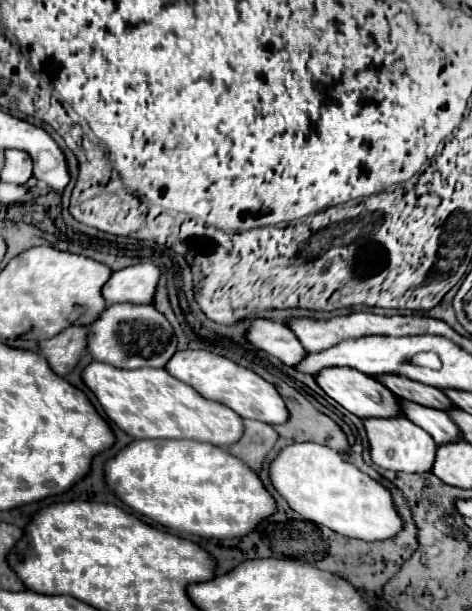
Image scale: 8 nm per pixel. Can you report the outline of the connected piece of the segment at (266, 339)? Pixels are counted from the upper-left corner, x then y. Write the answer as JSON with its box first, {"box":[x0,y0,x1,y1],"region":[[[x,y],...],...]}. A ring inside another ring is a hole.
{"box":[246,318,306,366],"region":[[[254,318],[246,332],[246,340],[288,366],[296,366],[306,354],[298,338],[286,326],[274,322],[272,318]]]}

